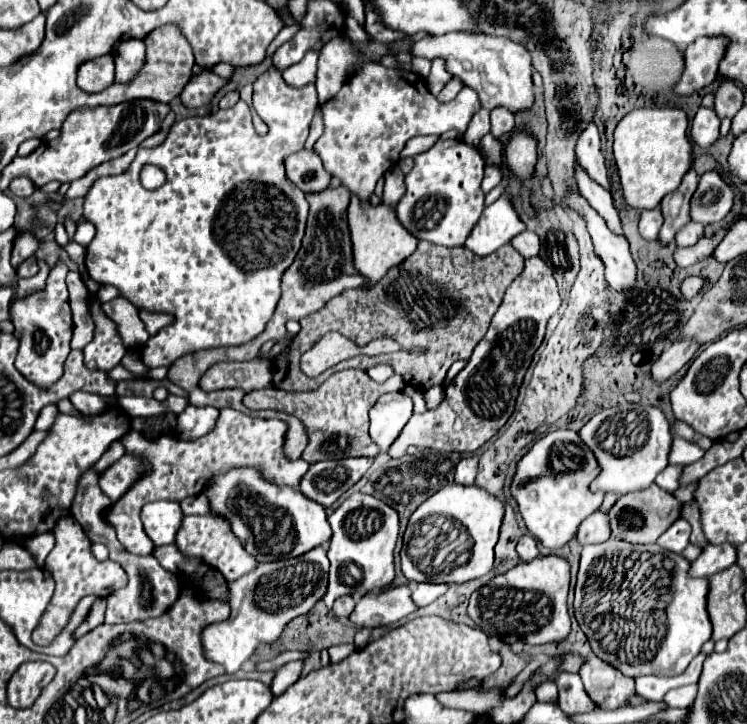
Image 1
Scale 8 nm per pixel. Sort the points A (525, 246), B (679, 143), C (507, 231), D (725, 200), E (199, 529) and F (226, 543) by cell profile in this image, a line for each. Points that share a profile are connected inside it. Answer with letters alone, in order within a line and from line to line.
A
B
C
D
E F

